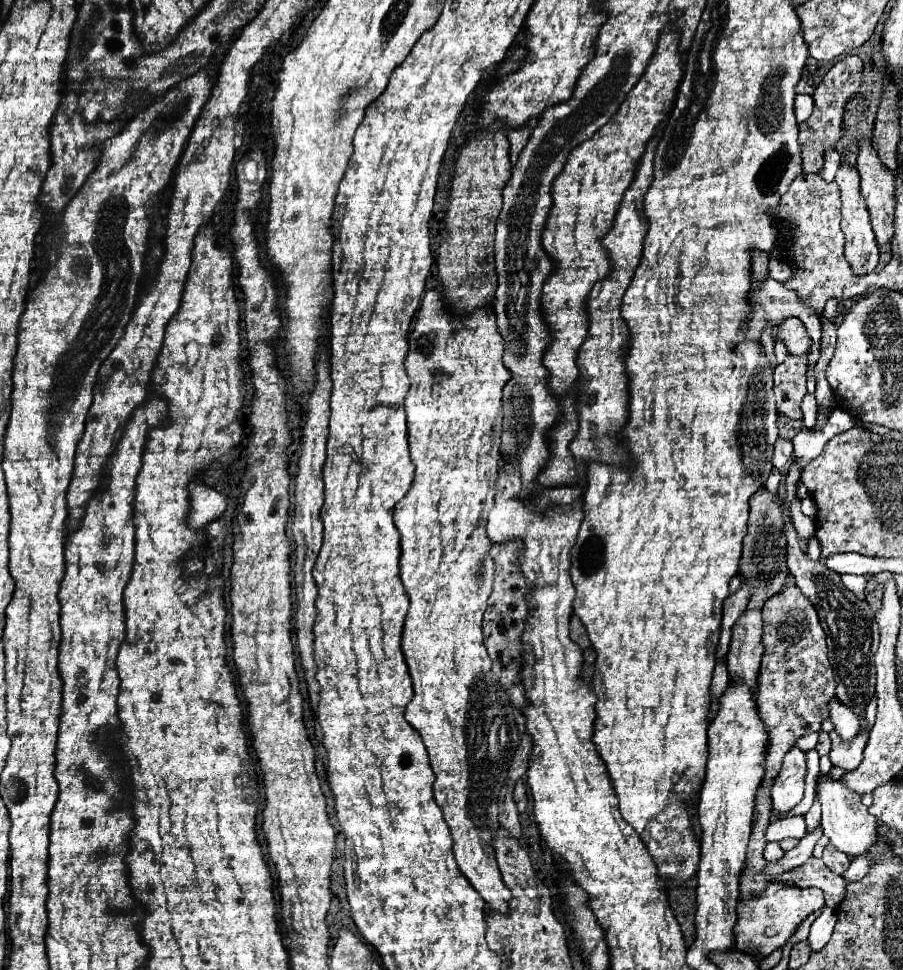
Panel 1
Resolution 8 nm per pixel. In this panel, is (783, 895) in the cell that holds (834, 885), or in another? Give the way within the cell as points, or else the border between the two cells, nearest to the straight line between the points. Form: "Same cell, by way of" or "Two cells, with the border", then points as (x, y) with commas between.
Two cells, with the border (780, 881), (782, 884), (787, 885), (796, 885), (804, 888), (819, 888), (824, 893), (825, 907)

